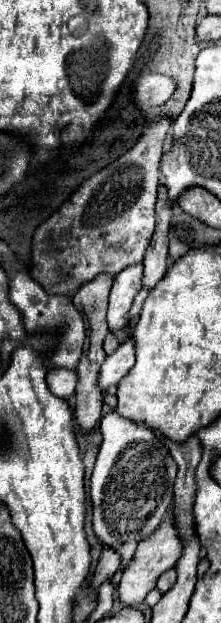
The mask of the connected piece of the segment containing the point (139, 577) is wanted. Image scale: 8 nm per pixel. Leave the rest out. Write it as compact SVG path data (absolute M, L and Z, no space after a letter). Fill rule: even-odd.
M170 510L170 514L164 516L162 524L144 540L140 540L138 548L136 548L136 554L134 558L130 560L130 564L122 570L122 580L118 584L118 596L120 596L120 602L124 606L138 606L144 602L146 594L156 586L156 580L160 574L164 574L166 570L174 568L176 562L180 560L182 556L182 540L178 536L178 528L176 528L176 522L174 522L174 514Z

